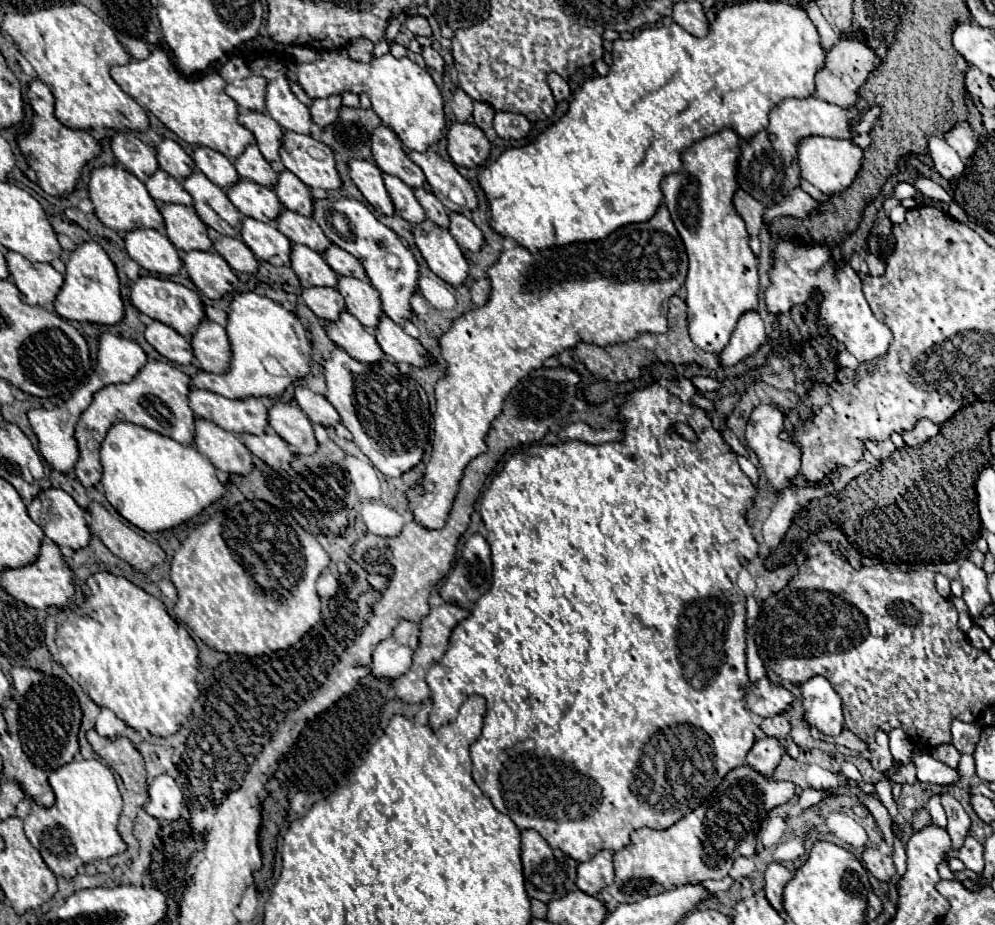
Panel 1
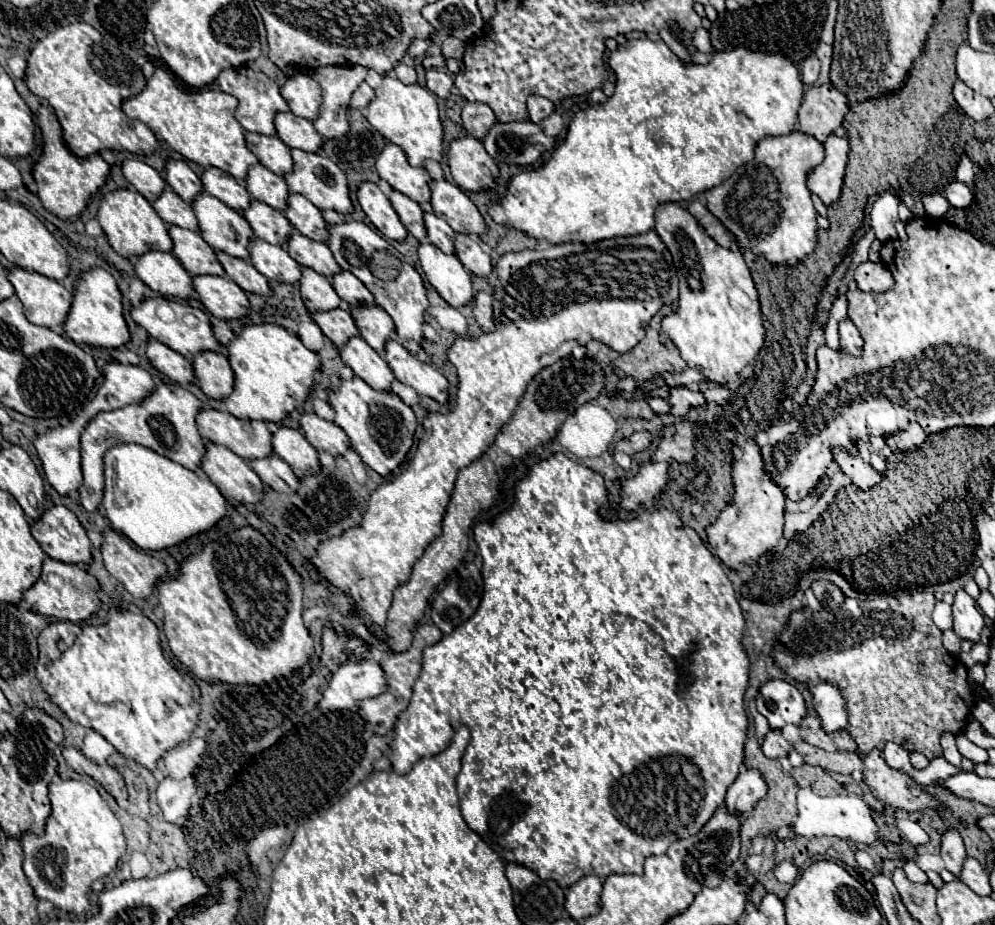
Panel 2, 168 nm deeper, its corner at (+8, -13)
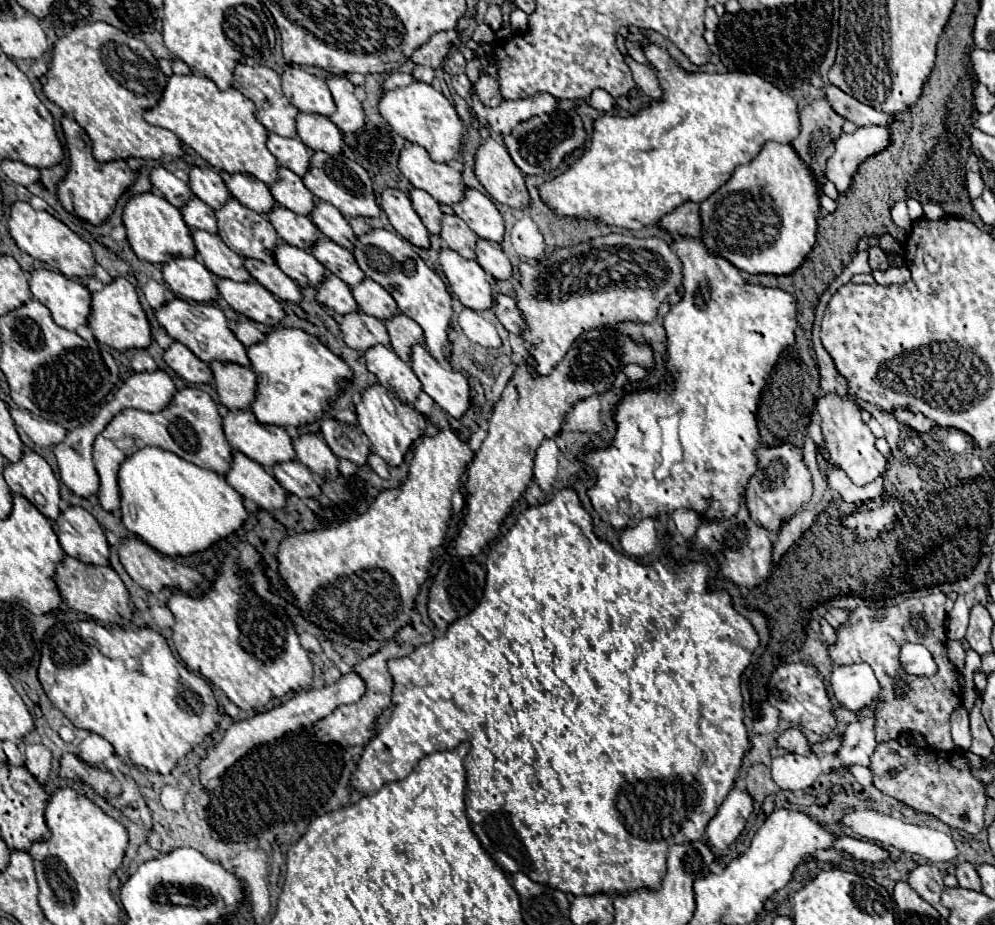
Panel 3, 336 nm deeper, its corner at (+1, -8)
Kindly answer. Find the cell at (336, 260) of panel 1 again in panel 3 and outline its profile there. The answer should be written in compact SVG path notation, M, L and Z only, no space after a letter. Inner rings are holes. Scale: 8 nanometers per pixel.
M365 278L361 284L353 286L351 290L359 304L359 310L363 310L365 314L371 314L379 320L389 320L397 314L397 302L375 280Z

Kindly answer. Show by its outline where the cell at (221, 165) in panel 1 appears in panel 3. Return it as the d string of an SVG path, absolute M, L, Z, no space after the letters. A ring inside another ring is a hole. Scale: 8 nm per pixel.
M233 174L227 182L227 188L235 200L259 214L269 214L275 206L269 186L249 174Z

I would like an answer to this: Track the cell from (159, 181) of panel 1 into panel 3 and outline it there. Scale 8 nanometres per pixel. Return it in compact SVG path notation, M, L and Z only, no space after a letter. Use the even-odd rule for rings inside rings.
M197 196L191 198L181 208L181 214L183 214L183 218L185 218L185 222L187 222L189 228L197 228L197 230L205 230L205 232L217 234L217 218L215 218L215 212L203 200L199 200Z

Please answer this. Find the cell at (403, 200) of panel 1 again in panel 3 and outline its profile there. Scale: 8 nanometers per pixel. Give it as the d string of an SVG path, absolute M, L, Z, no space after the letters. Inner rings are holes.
M411 190L411 202L413 202L413 208L415 212L421 216L423 224L427 226L427 230L431 234L439 234L441 232L441 208L439 204L433 200L433 196L429 196L427 192L423 190Z

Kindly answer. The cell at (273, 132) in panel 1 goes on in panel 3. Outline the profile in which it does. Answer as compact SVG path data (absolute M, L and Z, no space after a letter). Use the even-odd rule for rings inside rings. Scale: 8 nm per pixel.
M269 134L267 148L277 158L279 166L285 166L299 176L305 176L305 172L309 170L311 150L299 138L283 138L277 134Z

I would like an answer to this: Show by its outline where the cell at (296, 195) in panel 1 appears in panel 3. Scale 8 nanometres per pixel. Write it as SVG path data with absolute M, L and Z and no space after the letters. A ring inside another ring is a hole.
M317 200L315 210L311 212L311 220L335 244L341 244L343 248L353 250L357 236L355 236L353 228L349 226L349 222L345 220L345 216L337 208L333 208L333 204Z

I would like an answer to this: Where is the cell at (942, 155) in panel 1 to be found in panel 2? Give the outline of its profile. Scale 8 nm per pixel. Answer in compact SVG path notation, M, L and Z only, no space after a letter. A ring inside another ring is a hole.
M960 181L948 183L944 187L942 195L950 201L952 207L958 207L958 209L964 209L964 207L968 207L972 203L972 191L964 183L960 183Z

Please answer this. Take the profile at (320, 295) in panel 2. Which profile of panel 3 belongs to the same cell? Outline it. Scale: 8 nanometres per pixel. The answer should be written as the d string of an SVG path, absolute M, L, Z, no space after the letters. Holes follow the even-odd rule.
M331 272L327 274L325 282L319 286L319 292L317 292L317 300L325 306L325 308L331 308L333 312L345 316L349 312L357 312L359 306L351 294L351 288L339 280L337 276L333 276Z

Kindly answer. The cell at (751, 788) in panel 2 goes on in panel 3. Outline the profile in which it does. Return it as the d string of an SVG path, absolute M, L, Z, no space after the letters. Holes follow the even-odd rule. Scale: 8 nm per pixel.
M731 790L729 796L723 800L721 808L707 824L707 844L717 858L739 838L745 820L753 812L751 796L745 790Z

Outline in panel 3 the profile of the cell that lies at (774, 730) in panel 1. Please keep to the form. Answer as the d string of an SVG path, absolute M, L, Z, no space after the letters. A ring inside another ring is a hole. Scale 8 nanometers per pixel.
M787 728L779 734L777 738L777 746L785 748L789 752L801 754L801 756L809 756L811 754L811 744L807 742L807 738L803 736L803 732L799 728Z

